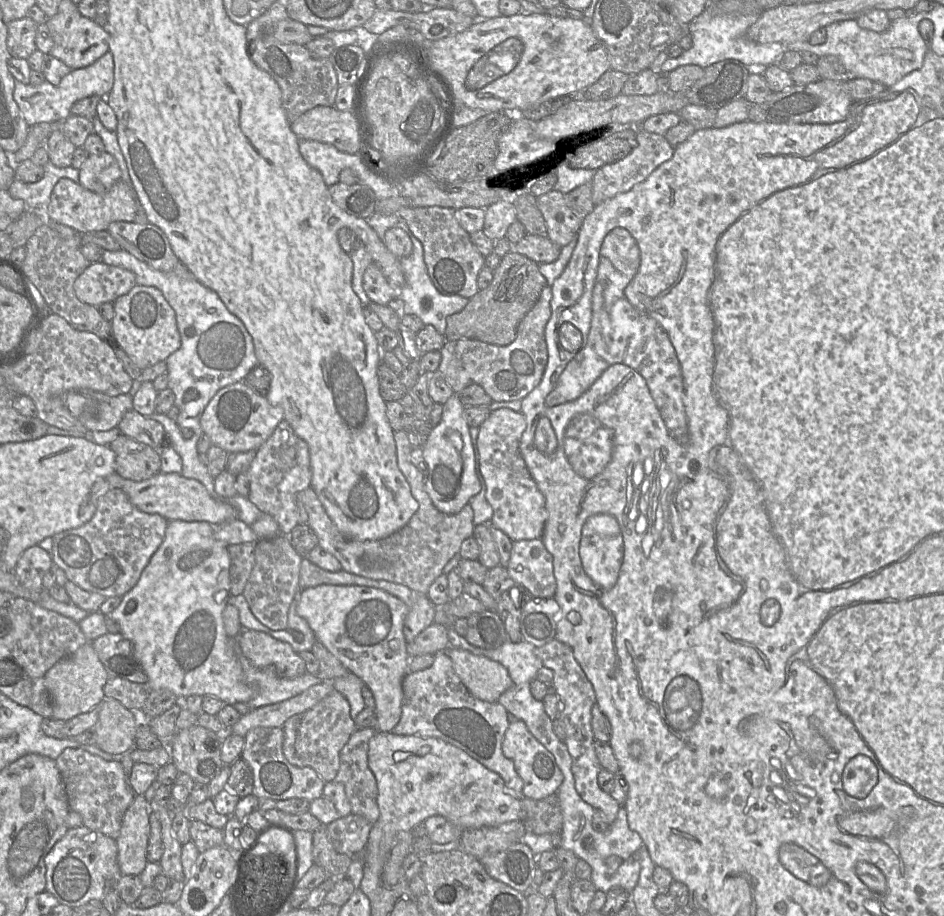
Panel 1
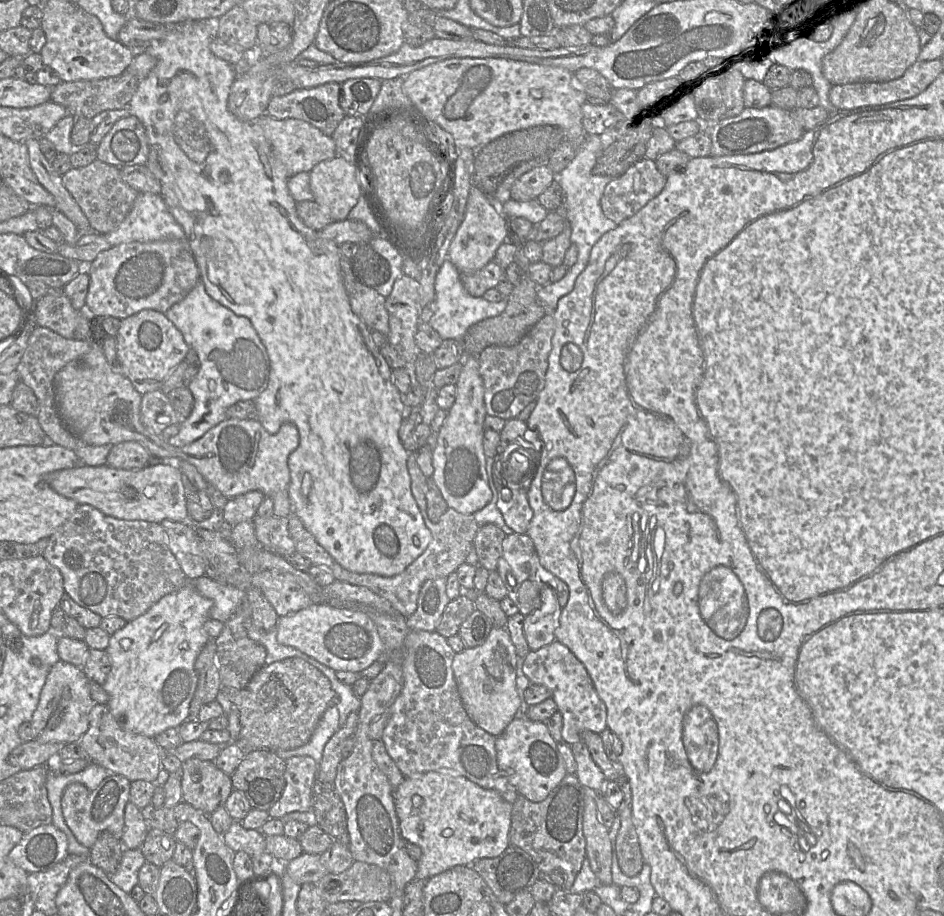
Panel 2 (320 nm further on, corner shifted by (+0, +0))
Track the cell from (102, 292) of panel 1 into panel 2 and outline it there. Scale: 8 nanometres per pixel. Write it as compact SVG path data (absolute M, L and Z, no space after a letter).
M187 239L121 243L99 253L84 270L90 277L85 310L97 318L111 316L122 320L145 309L165 314L200 281Z

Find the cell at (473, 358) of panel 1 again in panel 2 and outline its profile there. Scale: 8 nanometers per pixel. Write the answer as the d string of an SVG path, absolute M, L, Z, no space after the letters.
M547 313L516 345L489 346L478 355L487 415L496 416L505 421L515 419L529 403L537 399L545 385L554 331L553 314Z

